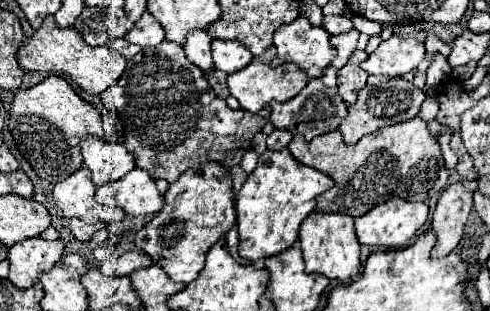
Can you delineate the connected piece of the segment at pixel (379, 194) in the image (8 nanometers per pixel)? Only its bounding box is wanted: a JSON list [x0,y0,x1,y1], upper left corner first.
[287,118,447,218]

